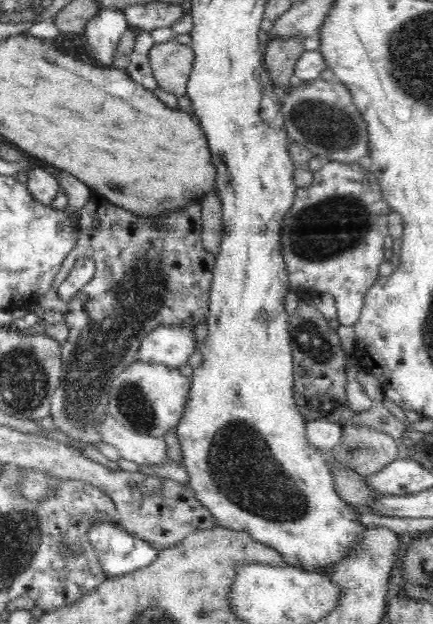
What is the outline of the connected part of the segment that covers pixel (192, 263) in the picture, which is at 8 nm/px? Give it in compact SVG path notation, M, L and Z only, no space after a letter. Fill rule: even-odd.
M91 192L91 198L87 201L87 204L80 208L79 210L79 238L76 242L75 248L66 256L63 264L56 275L56 278L51 284L51 288L45 296L41 298L38 304L43 307L45 311L58 311L64 315L64 322L69 325L70 333L69 338L63 344L61 344L61 355L62 355L62 371L63 376L61 377L61 382L57 387L57 390L53 393L52 401L50 402L51 408L51 418L55 427L59 429L59 432L63 432L67 438L73 438L70 442L70 446L73 449L79 448L79 446L91 446L95 442L103 442L99 431L97 431L96 425L108 414L108 404L109 404L109 388L111 387L111 382L115 375L124 367L131 362L136 360L138 356L139 347L141 342L148 336L150 332L153 332L157 326L177 326L177 324L188 324L194 329L195 326L199 326L202 322L208 321L208 311L210 302L210 291L213 279L213 268L215 268L215 258L214 253L206 251L202 243L202 208L199 202L193 201L187 203L184 207L180 209L175 209L174 211L169 211L156 219L149 219L147 217L137 217L137 215L129 210L123 209L121 206L114 205L109 202L105 197L99 196L95 192ZM79 258L91 258L95 262L95 275L93 279L88 284L85 284L79 292L73 297L70 302L63 302L58 295L58 288L67 279L70 274L70 270L73 268L73 264L79 260Z

